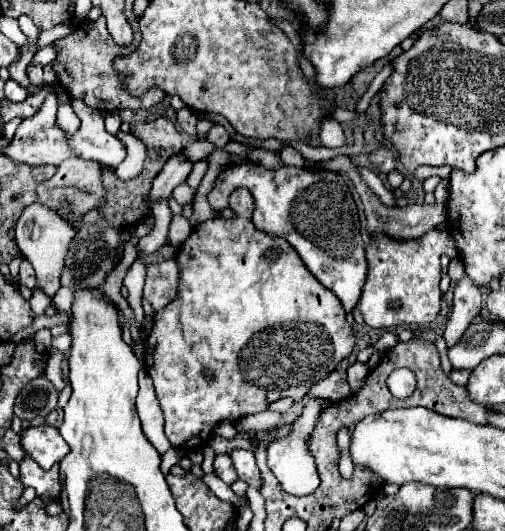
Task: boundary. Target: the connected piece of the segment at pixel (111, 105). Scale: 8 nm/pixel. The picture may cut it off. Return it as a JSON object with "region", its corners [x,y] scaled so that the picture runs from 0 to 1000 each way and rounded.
{"region":[[[194,32],[190,40],[162,40],[143,66],[111,77],[107,85],[119,92],[107,115],[107,134],[115,141],[115,153],[135,168],[139,183],[166,190],[174,202],[194,205],[206,217],[226,213],[238,202],[261,209],[297,205],[301,198],[313,198],[325,186],[325,171],[317,164],[297,164],[281,183],[265,183],[246,168],[246,149],[230,137],[226,111],[261,100],[273,89],[273,81],[261,77],[257,85],[230,85],[210,55],[206,32]]]}

